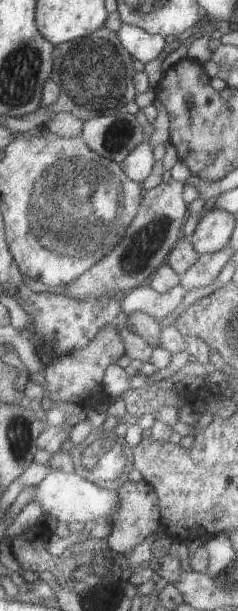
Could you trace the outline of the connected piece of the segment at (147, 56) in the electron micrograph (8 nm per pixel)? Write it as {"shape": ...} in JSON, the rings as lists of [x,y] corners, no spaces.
{"shape":[[[123,23],[117,34],[119,42],[122,42],[130,54],[143,64],[155,60],[167,44],[164,36],[149,34],[135,25]]]}

